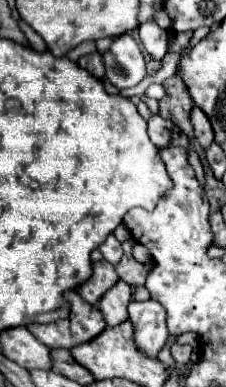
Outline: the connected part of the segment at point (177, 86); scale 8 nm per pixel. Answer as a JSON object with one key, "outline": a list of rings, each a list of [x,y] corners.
{"outline":[[[175,74],[175,76],[171,76],[171,78],[167,78],[167,80],[163,82],[163,88],[165,88],[167,96],[159,102],[161,114],[163,114],[165,118],[167,118],[167,114],[169,114],[171,122],[177,124],[177,126],[189,136],[189,142],[193,144],[195,138],[193,138],[191,122],[189,122],[189,112],[191,112],[193,102],[191,102],[191,96],[189,96],[183,80]]]}

